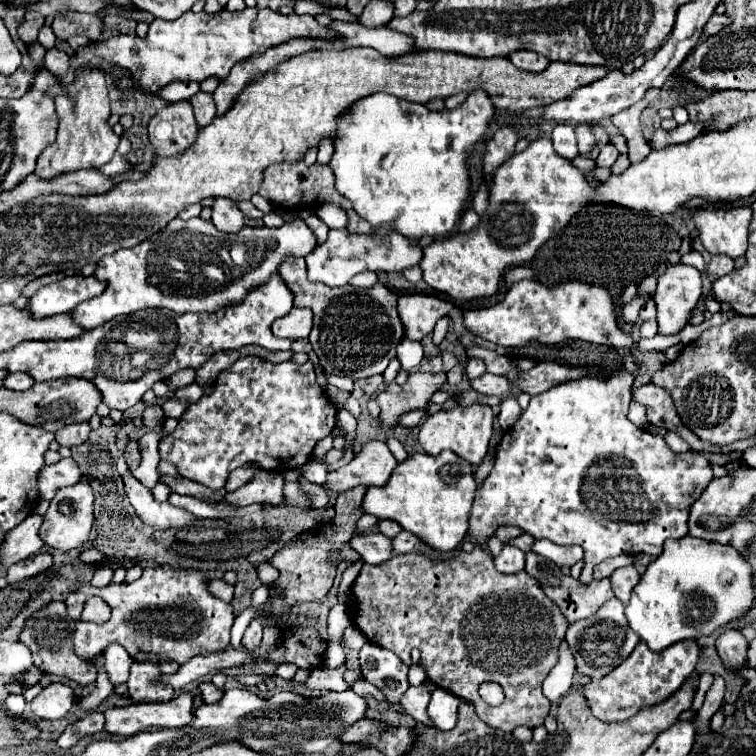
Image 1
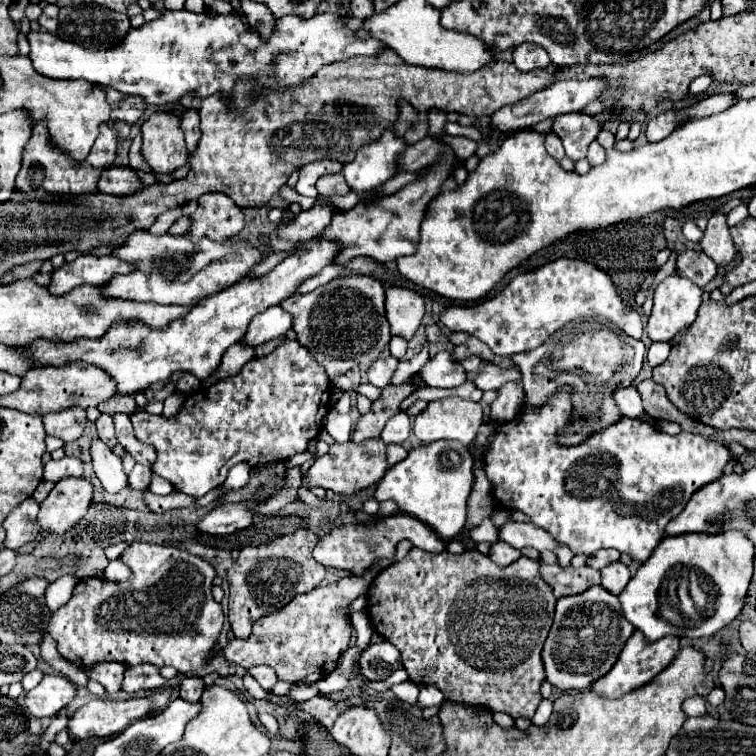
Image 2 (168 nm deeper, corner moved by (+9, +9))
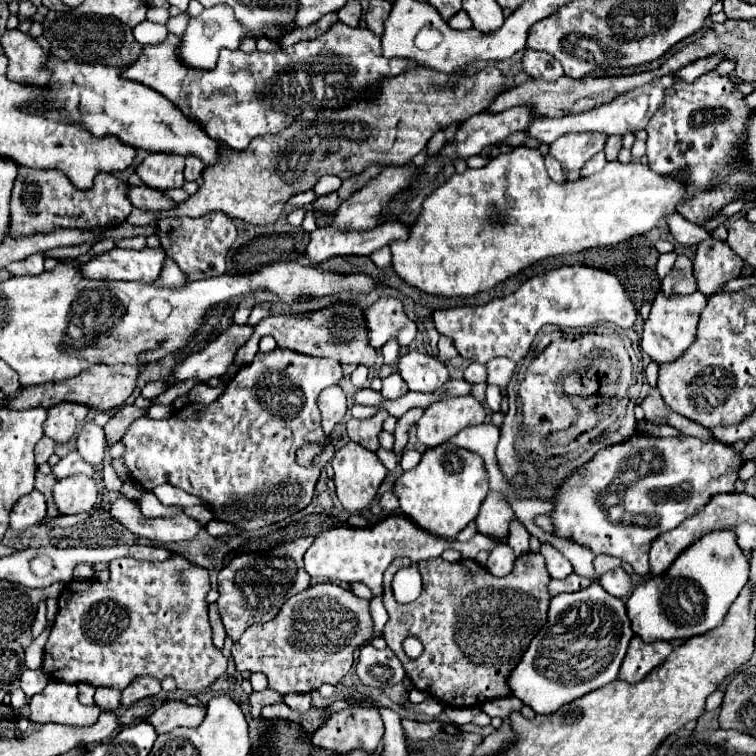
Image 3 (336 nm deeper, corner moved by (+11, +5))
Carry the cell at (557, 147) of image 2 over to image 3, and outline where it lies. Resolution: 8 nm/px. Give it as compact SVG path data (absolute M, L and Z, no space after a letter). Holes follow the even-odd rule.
M546 154L544 160L546 160L546 168L548 168L550 178L552 178L554 182L564 182L566 176L564 176L564 172L562 172L562 166L560 166L560 164L550 156L550 154Z

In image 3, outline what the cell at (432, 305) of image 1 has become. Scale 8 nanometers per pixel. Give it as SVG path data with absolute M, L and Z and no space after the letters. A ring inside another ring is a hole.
M380 298L364 314L370 330L368 338L376 350L392 338L396 338L400 346L410 346L418 332L417 324L406 316L404 304L398 298Z

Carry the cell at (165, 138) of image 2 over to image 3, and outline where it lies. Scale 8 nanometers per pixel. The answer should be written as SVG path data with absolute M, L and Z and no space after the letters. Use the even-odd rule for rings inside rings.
M148 152L142 164L136 168L142 182L156 190L166 188L182 188L184 184L184 156L164 154L164 152Z

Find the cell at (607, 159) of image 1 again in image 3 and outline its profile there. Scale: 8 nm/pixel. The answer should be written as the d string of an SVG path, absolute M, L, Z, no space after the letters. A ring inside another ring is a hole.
M598 152L596 156L592 156L592 158L590 158L590 160L584 164L584 168L580 170L580 176L592 176L592 174L600 172L600 170L604 168L604 164L606 164L604 152Z

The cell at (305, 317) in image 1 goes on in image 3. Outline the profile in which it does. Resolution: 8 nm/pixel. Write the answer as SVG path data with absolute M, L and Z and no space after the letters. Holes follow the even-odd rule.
M230 324L226 332L222 332L216 340L212 340L204 350L188 356L180 366L174 370L174 380L210 380L214 376L222 376L234 362L236 352L246 344L246 340L254 334L254 326L244 324Z

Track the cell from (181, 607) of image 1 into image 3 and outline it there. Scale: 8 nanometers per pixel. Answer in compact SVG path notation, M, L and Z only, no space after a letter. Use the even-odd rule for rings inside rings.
M172 554L168 560L164 562L144 562L144 560L134 560L134 558L118 558L110 562L110 580L106 584L96 582L96 580L72 580L64 586L60 598L58 598L58 614L50 632L50 638L46 642L44 648L44 672L50 678L56 680L64 680L64 682L88 682L92 686L114 686L124 690L126 684L130 684L134 678L138 676L154 676L158 680L162 680L164 676L172 676L178 684L180 690L190 690L190 692L200 692L202 688L210 686L216 678L220 678L226 672L226 664L228 660L222 656L222 652L214 646L212 642L212 626L208 620L208 604L206 604L206 594L210 590L210 572L202 566L192 564L188 558L180 556L180 554Z

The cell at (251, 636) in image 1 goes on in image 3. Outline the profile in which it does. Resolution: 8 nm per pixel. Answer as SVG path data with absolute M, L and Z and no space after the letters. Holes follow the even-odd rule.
M304 536L292 542L282 542L266 552L238 554L218 574L220 598L216 604L222 614L226 634L234 642L246 632L246 628L272 620L290 596L310 586L310 574L304 570L304 552L312 546L312 542L314 536Z

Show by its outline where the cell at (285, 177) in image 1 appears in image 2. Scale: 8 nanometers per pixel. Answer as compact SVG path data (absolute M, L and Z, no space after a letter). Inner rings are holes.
M332 174L332 176L324 176L318 180L318 192L336 192L336 194L348 194L350 186L346 184L342 174Z

